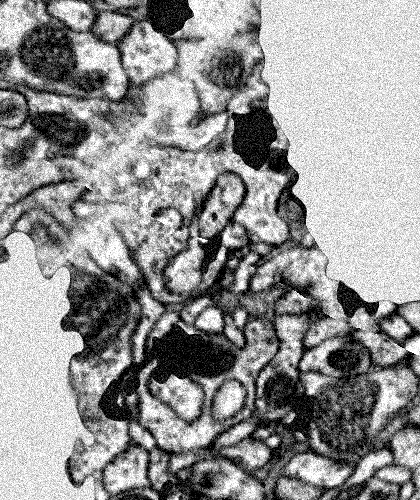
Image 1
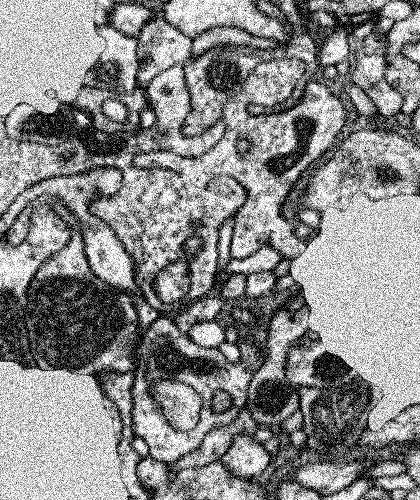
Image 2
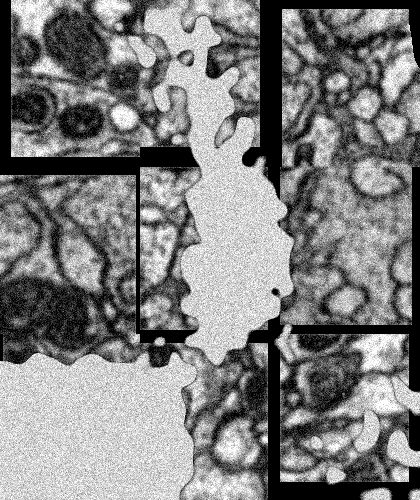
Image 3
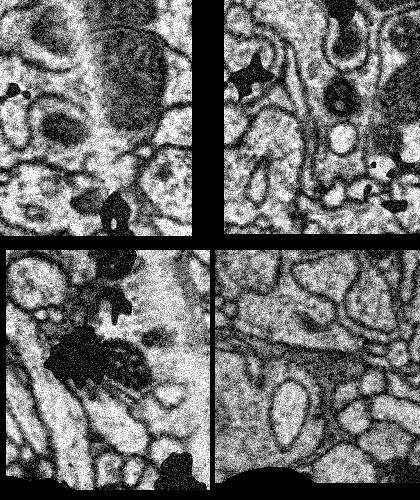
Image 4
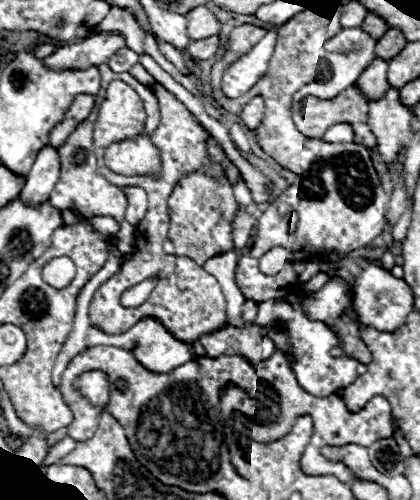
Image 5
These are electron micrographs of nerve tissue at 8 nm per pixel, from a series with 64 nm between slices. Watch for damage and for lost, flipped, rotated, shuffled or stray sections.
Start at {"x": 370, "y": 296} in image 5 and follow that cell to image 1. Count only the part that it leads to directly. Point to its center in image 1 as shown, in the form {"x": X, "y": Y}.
{"x": 252, "y": 454}

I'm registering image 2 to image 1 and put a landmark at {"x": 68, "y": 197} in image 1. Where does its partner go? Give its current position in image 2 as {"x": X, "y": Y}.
{"x": 71, "y": 191}

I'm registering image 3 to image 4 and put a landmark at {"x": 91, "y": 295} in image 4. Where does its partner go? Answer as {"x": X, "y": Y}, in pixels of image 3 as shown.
{"x": 253, "y": 385}

